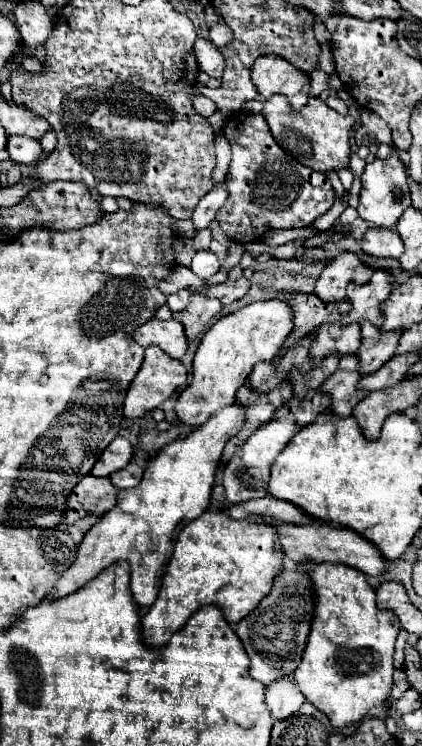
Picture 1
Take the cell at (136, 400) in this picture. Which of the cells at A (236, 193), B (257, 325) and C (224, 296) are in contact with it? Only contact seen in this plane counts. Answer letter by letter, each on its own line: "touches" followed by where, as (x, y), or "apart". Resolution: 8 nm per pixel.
A: apart
B: touches (184, 386)
C: apart

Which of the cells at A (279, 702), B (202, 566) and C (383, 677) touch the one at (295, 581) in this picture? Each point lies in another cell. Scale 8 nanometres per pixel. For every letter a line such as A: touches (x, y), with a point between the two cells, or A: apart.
A: touches (278, 680)
B: touches (262, 598)
C: touches (305, 646)

